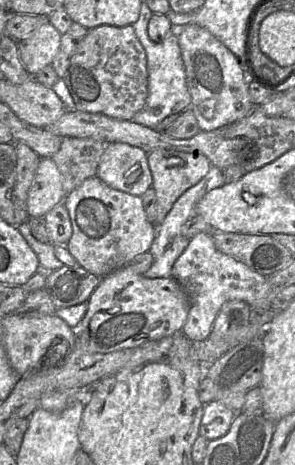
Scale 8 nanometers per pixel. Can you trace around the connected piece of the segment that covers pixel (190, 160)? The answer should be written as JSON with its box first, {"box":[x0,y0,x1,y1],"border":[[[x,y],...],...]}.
{"box":[147,149,212,227],"border":[[[157,149],[147,154],[153,177],[152,188],[157,196],[157,219],[154,224],[158,227],[177,199],[186,190],[197,184],[208,173],[212,164],[205,155],[196,152]]]}

